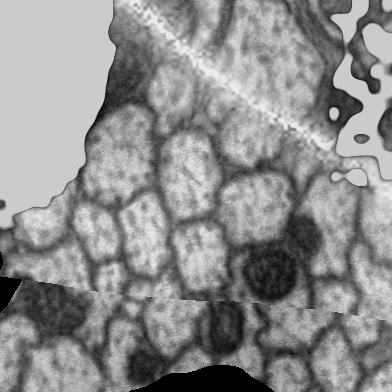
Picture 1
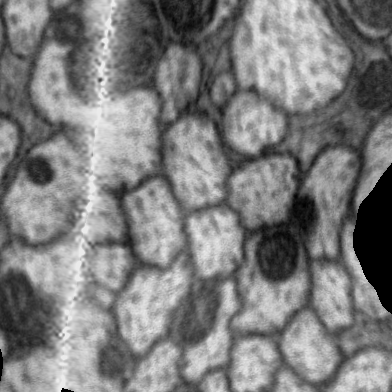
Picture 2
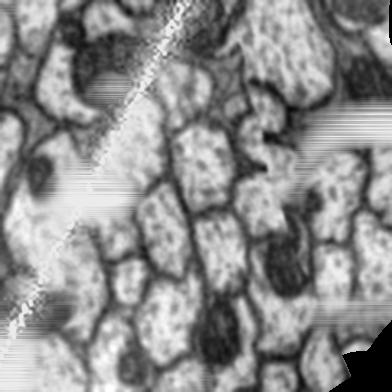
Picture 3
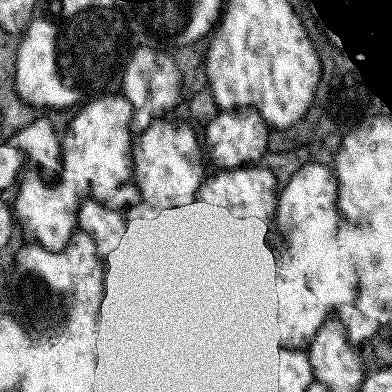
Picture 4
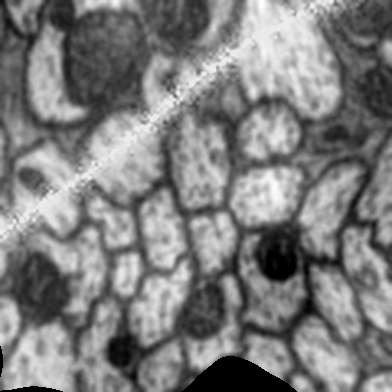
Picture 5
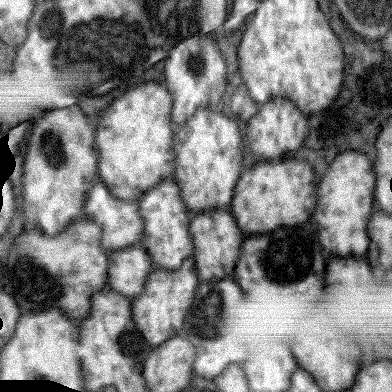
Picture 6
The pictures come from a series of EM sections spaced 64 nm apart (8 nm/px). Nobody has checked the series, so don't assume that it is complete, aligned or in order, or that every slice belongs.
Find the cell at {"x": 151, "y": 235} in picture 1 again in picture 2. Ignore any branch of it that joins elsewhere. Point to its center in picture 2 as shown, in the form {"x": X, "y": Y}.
{"x": 154, "y": 211}

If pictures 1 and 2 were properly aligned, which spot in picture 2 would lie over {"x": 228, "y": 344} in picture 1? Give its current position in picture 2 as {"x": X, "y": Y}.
{"x": 198, "y": 332}

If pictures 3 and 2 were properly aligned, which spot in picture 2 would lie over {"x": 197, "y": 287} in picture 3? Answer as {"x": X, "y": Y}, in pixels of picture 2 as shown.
{"x": 182, "y": 275}

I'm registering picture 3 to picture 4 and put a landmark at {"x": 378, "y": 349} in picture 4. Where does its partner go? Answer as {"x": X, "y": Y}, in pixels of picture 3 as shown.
{"x": 349, "y": 320}

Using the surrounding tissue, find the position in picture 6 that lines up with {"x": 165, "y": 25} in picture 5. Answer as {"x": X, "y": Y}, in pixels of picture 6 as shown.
{"x": 167, "y": 30}

